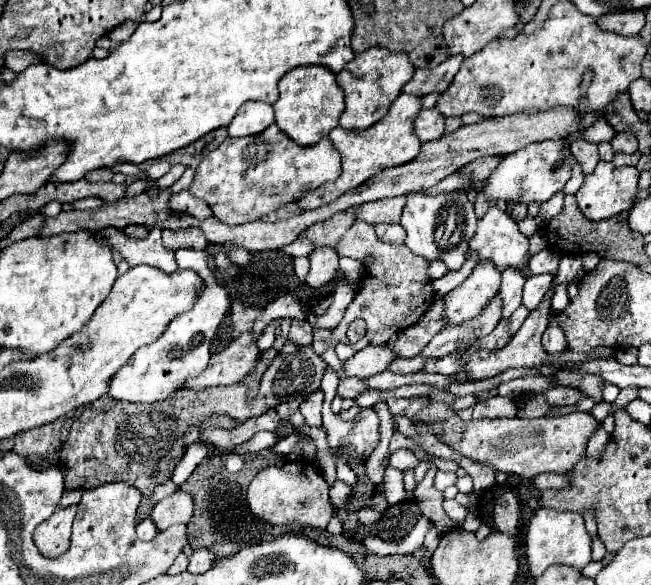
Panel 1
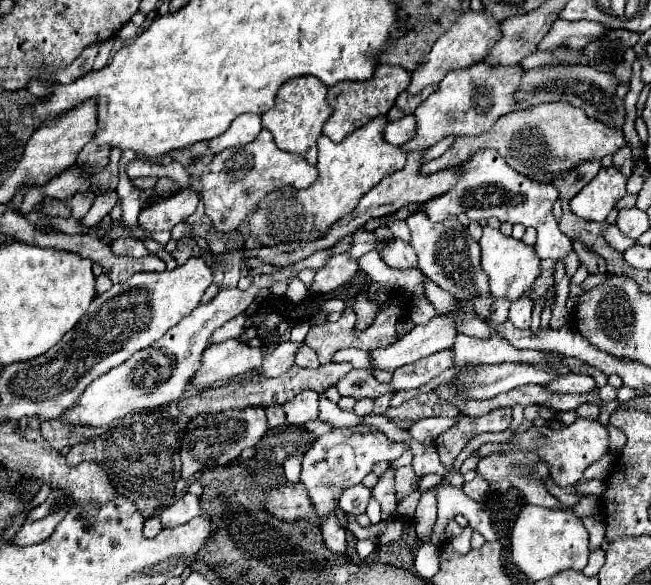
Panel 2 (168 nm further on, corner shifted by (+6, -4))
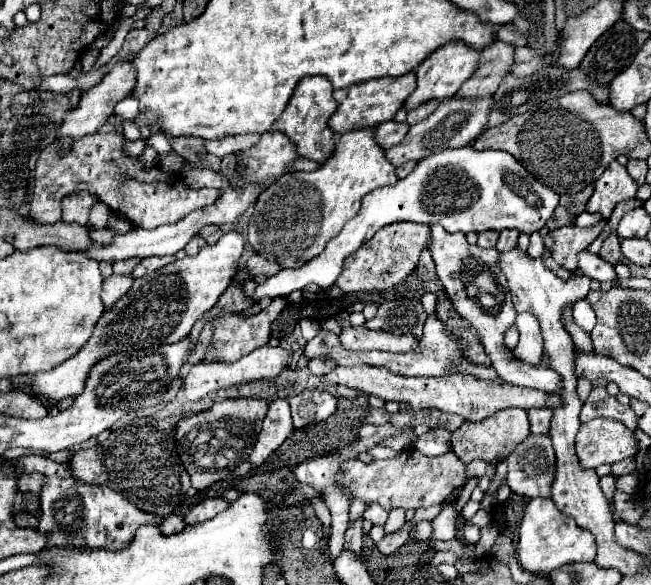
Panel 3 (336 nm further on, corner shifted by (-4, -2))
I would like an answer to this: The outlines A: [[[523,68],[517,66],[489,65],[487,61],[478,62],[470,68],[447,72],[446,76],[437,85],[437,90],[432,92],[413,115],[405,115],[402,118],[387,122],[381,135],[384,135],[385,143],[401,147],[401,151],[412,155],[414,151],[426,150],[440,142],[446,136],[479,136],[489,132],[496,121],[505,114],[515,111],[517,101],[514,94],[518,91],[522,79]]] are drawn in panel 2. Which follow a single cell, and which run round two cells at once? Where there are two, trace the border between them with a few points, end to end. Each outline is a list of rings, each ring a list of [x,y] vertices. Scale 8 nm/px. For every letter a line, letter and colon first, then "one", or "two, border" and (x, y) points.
A: two, border (412, 115), (415, 117), (415, 129), (401, 147)

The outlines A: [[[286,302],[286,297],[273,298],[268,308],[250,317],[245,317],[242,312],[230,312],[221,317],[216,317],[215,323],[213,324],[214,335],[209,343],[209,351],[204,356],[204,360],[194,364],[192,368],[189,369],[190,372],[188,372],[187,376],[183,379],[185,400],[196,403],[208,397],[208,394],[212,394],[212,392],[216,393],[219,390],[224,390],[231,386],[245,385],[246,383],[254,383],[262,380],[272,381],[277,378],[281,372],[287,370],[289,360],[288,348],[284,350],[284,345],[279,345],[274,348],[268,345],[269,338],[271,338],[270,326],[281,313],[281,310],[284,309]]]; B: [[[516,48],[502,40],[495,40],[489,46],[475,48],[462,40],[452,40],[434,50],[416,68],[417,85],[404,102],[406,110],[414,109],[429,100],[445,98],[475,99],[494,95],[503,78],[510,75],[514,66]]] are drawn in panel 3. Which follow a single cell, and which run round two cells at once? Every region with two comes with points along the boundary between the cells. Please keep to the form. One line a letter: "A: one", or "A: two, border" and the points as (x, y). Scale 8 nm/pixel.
A: two, border (267, 344), (253, 349), (234, 361), (204, 360)
B: two, border (483, 48), (477, 68), (455, 92), (455, 95)

